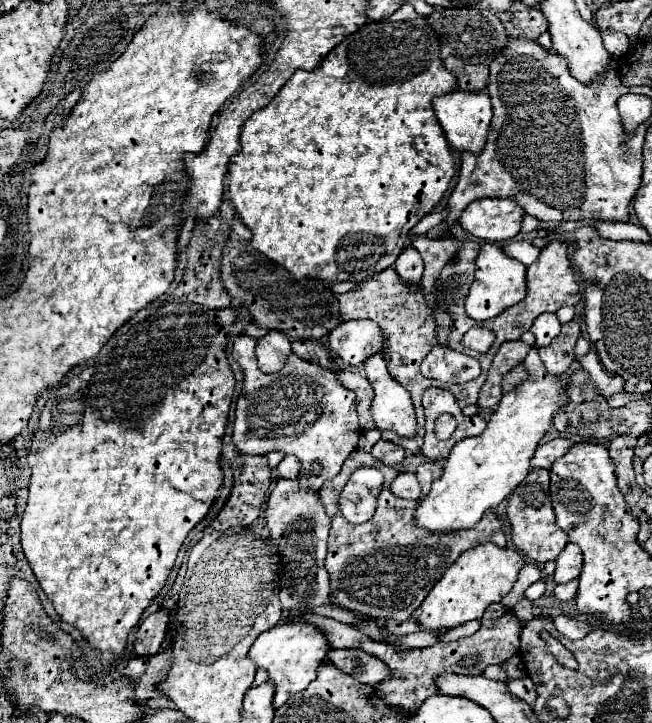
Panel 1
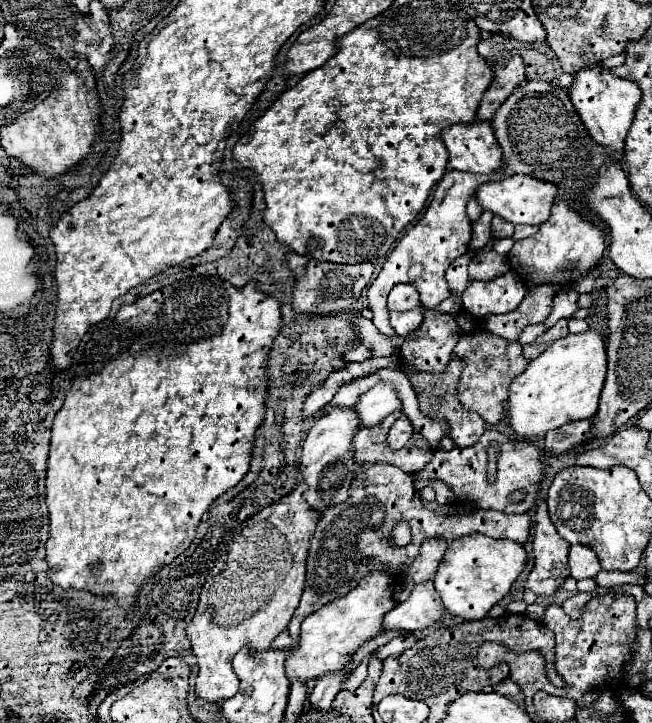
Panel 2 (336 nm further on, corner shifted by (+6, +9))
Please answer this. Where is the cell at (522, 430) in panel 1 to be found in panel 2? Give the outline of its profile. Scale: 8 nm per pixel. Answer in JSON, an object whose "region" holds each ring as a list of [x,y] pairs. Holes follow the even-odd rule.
{"region":[[[588,328],[582,334],[568,334],[550,344],[536,360],[532,360],[520,376],[510,384],[508,422],[518,438],[542,436],[548,430],[568,422],[592,418],[598,410],[598,398],[606,378],[606,342],[604,336]]]}

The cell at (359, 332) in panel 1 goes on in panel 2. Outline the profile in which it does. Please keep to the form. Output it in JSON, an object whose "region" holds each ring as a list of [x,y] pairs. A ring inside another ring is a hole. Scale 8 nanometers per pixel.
{"region":[[[422,308],[408,312],[390,312],[390,324],[394,326],[398,336],[406,336],[412,330],[418,330],[418,326],[422,324]]]}

